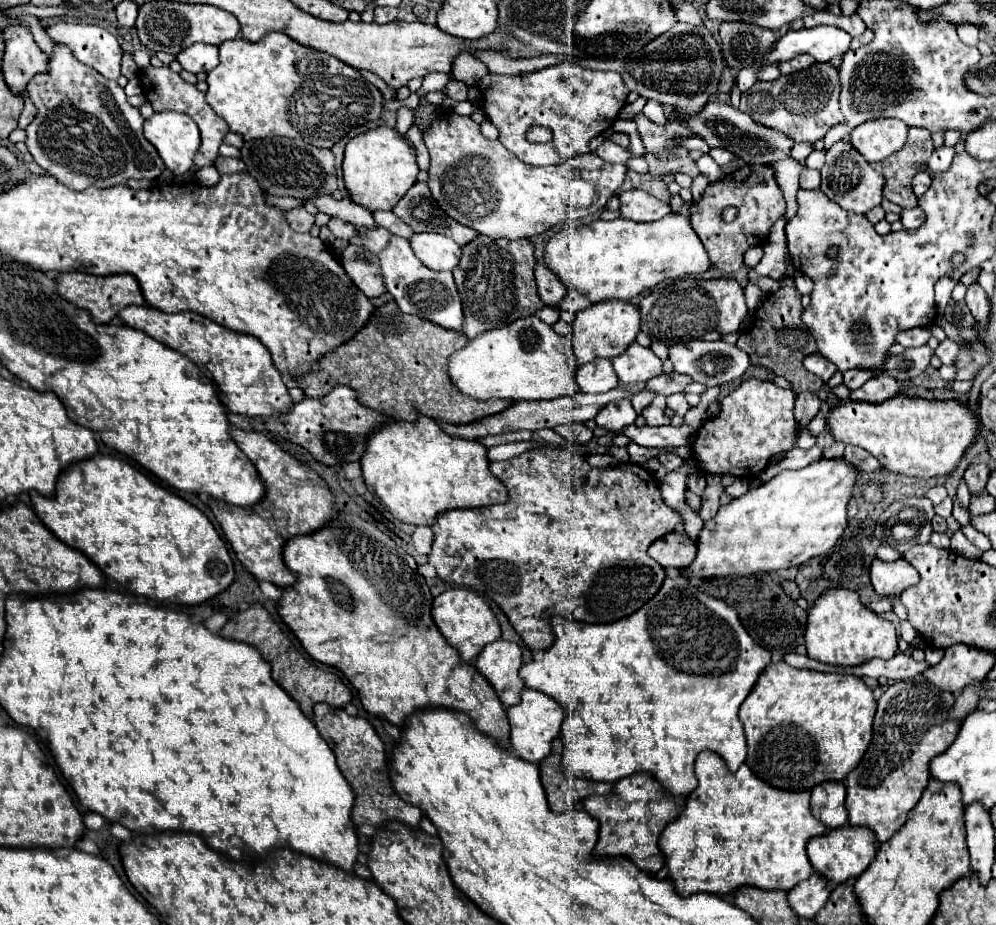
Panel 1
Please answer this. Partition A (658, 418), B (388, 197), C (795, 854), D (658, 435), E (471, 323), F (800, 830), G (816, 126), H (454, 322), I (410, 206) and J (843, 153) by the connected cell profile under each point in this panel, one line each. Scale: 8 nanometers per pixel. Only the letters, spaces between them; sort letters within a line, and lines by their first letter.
A
B
C F
D
E
G
H
I
J

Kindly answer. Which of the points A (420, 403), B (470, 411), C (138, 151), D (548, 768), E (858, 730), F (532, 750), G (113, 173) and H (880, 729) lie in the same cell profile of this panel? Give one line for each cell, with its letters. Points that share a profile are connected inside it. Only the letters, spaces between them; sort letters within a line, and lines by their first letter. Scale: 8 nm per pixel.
A B
C G
D
E
F
H

